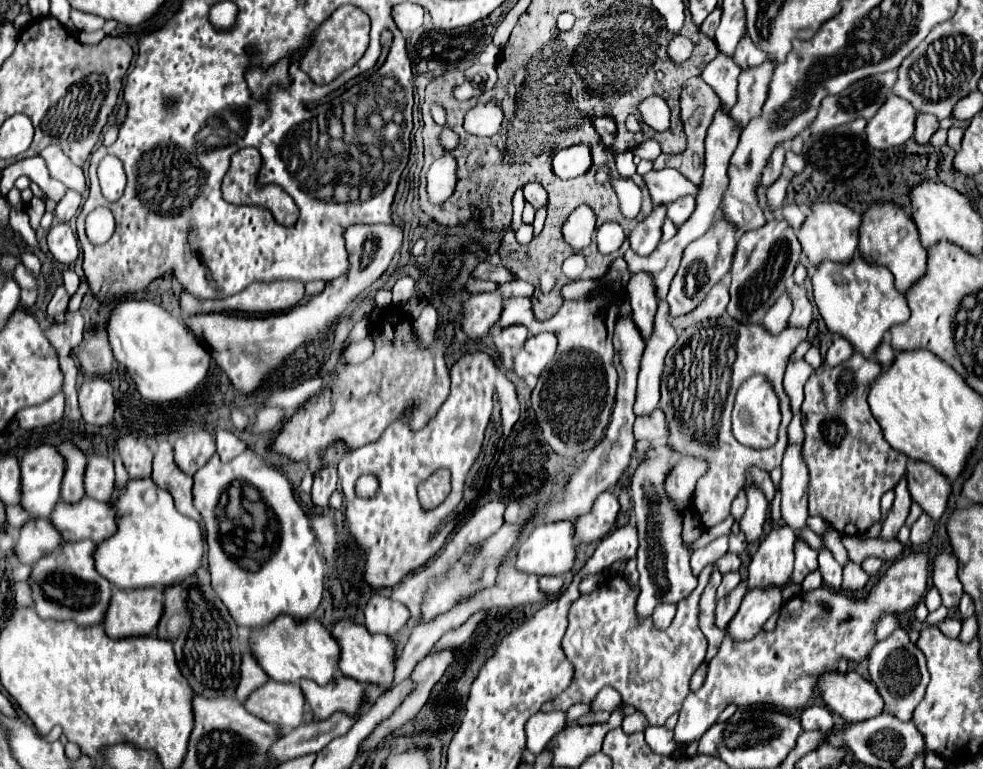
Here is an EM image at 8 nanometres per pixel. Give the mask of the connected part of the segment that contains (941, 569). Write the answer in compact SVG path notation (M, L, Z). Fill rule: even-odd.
M938 553L932 561L932 581L942 595L942 603L946 607L956 607L962 597L962 585L956 575L958 561L952 553Z

